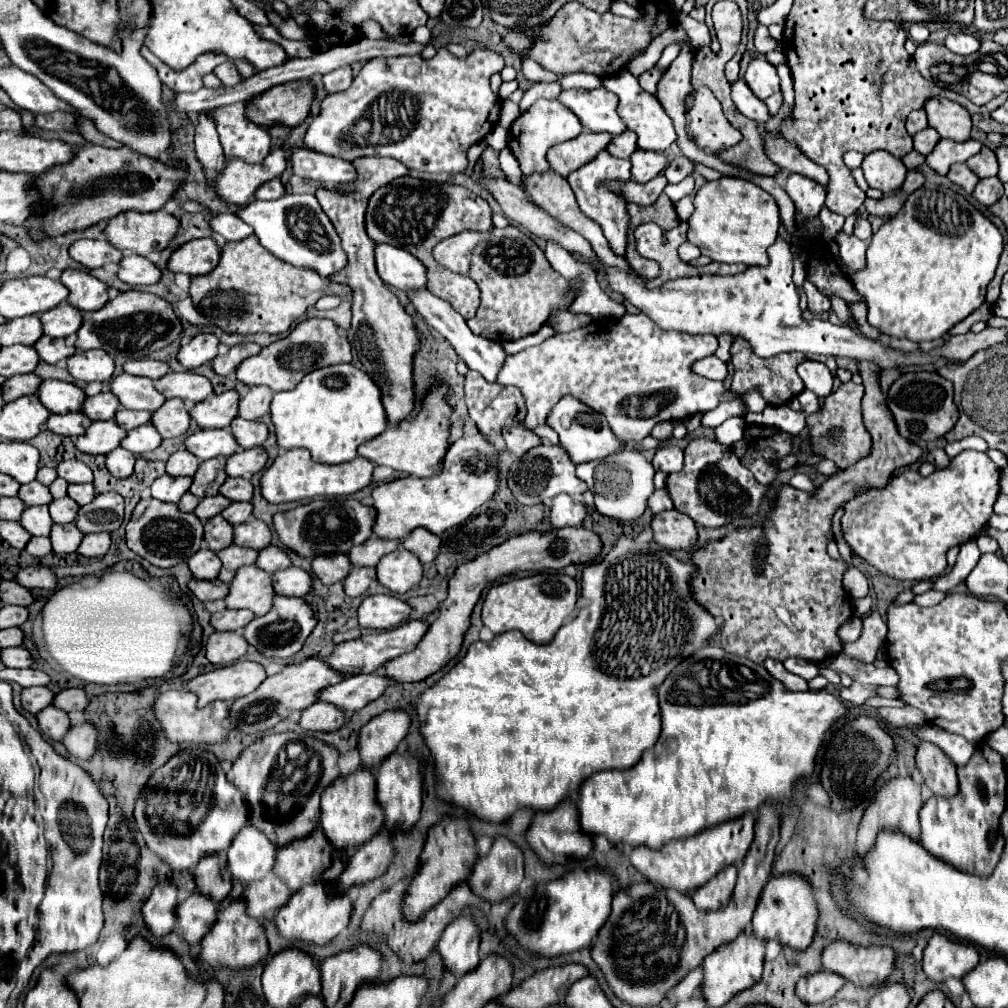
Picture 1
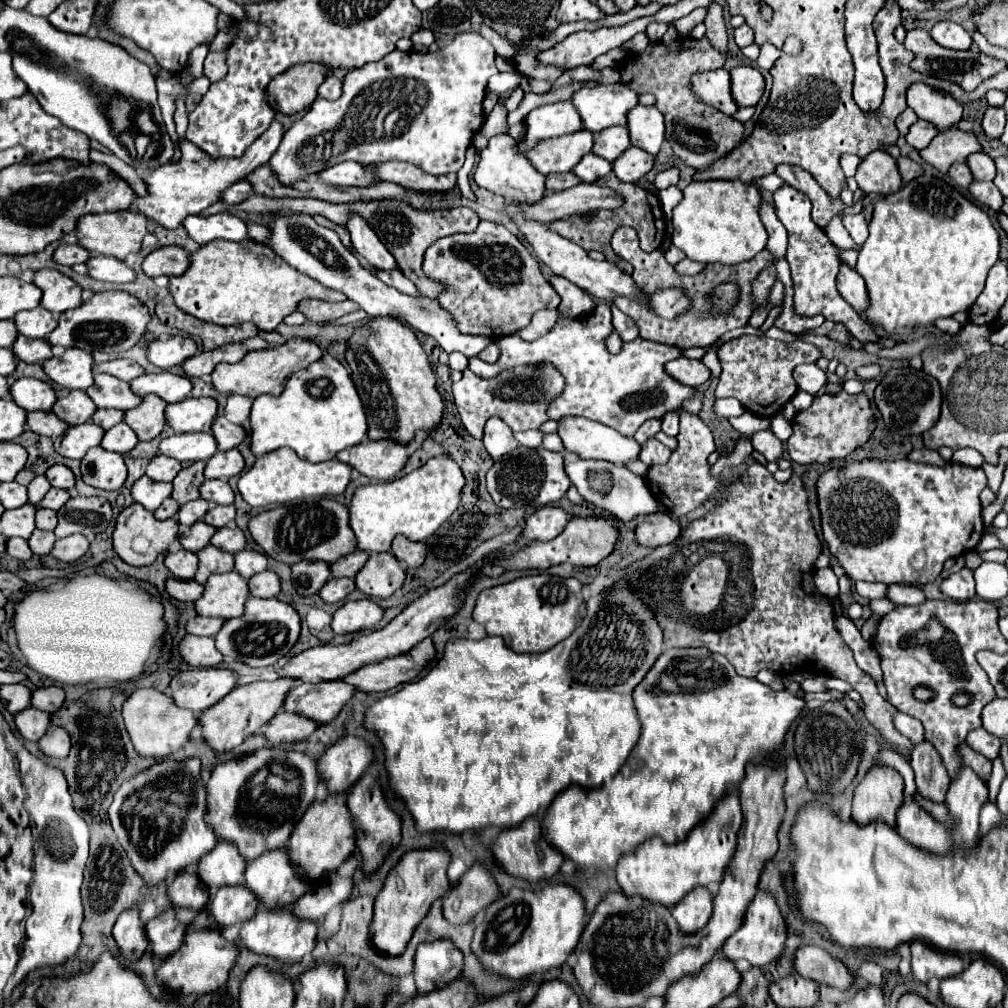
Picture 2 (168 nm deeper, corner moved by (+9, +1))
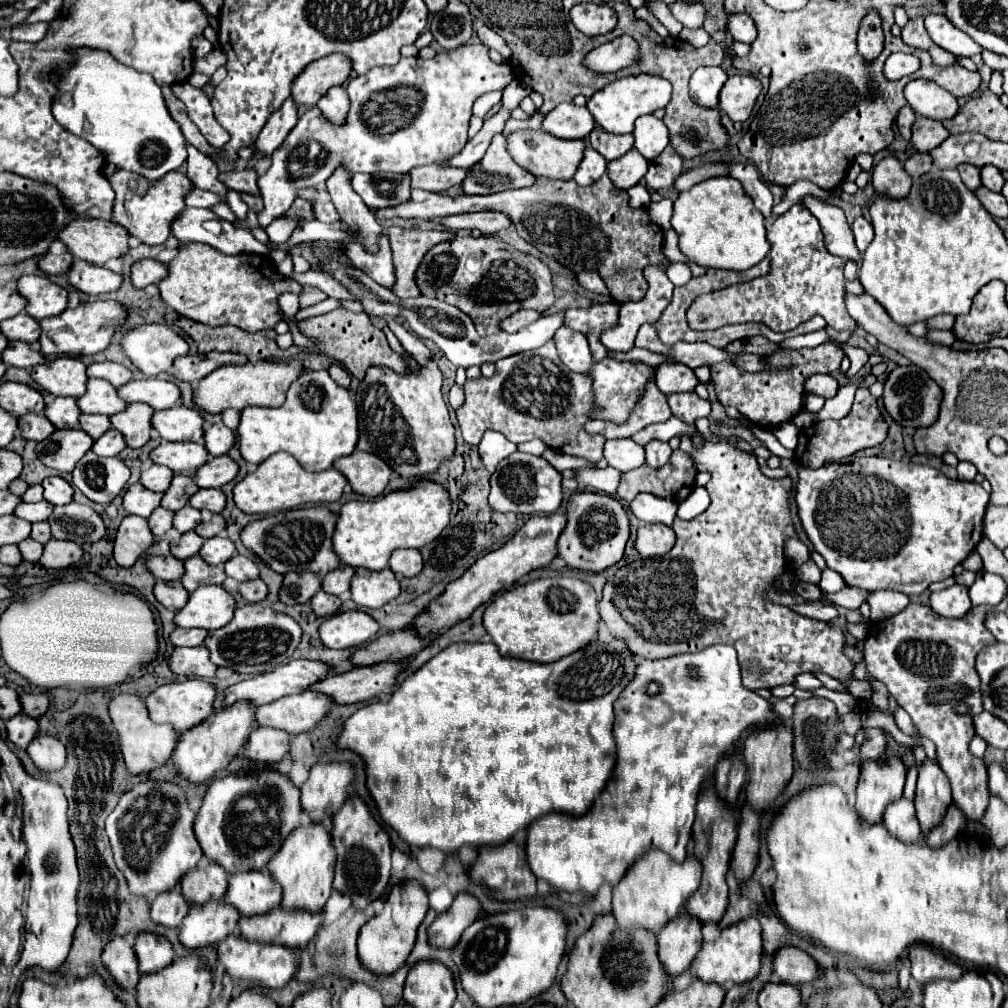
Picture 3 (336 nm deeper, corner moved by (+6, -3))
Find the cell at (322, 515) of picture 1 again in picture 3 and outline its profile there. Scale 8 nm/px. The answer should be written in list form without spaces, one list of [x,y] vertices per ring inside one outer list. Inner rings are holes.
[[[306,507],[306,509],[282,511],[252,521],[242,529],[240,537],[246,549],[258,555],[272,571],[280,575],[286,575],[290,571],[298,571],[298,573],[310,571],[322,577],[340,565],[332,549],[334,527],[336,527],[336,517],[326,507]]]

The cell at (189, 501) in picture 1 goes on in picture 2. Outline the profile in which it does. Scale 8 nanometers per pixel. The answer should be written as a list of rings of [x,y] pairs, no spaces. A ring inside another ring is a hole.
[[[165,499],[165,501],[161,503],[161,507],[155,511],[155,515],[157,515],[159,519],[175,517],[175,515],[177,515],[177,509],[179,509],[179,505],[177,505],[173,499]]]

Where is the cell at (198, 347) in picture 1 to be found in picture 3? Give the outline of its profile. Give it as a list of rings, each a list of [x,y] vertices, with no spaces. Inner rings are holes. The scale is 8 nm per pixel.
[[[144,323],[130,329],[120,343],[124,355],[148,377],[168,371],[178,355],[188,355],[188,343],[166,323]]]

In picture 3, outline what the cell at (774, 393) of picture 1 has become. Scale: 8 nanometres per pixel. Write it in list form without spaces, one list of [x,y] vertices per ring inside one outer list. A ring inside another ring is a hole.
[[[824,343],[814,349],[778,349],[776,353],[768,355],[766,359],[774,367],[770,373],[744,373],[730,363],[718,363],[710,367],[712,383],[722,405],[736,407],[744,419],[754,425],[774,429],[786,421],[792,421],[802,411],[802,397],[804,397],[804,381],[814,373],[832,373],[840,369],[840,361],[844,351],[836,343]],[[762,421],[772,421],[762,423]]]

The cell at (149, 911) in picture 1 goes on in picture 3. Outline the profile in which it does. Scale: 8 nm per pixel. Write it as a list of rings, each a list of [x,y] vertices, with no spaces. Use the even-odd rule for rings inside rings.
[[[114,937],[104,945],[102,963],[104,963],[106,971],[114,977],[118,987],[122,987],[122,989],[136,987],[136,983],[140,979],[138,961],[136,961],[132,945],[126,943],[124,937]]]

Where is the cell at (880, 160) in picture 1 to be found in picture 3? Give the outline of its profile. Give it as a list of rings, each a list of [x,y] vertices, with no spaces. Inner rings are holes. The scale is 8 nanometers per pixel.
[[[888,155],[874,167],[872,185],[880,195],[886,195],[892,199],[902,199],[910,193],[912,179],[904,171],[902,163],[894,155]]]

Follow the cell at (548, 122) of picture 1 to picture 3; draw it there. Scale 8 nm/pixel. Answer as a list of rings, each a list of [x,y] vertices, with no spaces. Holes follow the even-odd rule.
[[[560,103],[542,121],[546,133],[562,139],[584,139],[594,127],[596,123],[590,111],[586,107],[576,107],[574,103]]]

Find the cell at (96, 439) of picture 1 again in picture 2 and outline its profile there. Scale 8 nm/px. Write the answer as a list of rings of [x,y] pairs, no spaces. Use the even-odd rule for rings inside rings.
[[[87,421],[83,425],[69,427],[57,445],[57,453],[69,459],[83,459],[83,455],[101,443],[105,431],[103,427]]]

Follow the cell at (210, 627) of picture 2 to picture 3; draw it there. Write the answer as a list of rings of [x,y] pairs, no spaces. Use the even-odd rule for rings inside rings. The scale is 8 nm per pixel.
[[[176,627],[170,633],[170,641],[176,647],[198,647],[204,643],[206,635],[208,633],[204,629],[180,629],[180,627]]]

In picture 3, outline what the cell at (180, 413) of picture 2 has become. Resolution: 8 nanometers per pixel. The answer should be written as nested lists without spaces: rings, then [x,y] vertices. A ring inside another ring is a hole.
[[[172,407],[152,415],[152,427],[164,441],[202,441],[204,419],[196,409]]]

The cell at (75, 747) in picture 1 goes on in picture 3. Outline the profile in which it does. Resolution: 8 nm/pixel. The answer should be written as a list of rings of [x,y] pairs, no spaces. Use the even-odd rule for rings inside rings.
[[[36,735],[26,751],[28,751],[34,767],[42,773],[58,771],[66,763],[64,745],[56,737],[50,737],[50,735]]]

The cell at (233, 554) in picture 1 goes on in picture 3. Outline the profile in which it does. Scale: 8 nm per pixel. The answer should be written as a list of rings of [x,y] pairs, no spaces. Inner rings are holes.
[[[194,555],[184,561],[184,575],[180,583],[188,593],[192,593],[194,589],[198,589],[198,585],[222,585],[224,579],[226,579],[226,573],[222,565],[212,567],[208,563],[202,563],[202,559]]]

